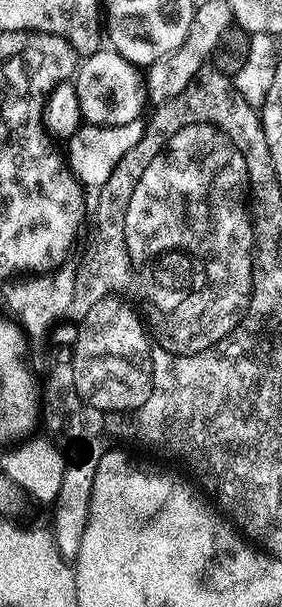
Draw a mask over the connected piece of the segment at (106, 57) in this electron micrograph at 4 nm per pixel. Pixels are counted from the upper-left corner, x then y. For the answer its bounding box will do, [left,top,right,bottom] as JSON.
[74,48,146,126]

